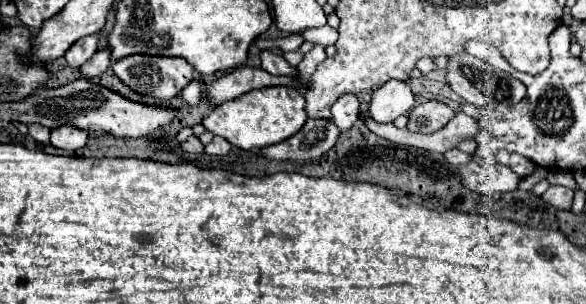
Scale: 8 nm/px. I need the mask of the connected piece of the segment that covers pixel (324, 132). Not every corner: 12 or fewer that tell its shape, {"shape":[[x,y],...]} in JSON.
{"shape":[[307,119],[293,137],[263,147],[265,159],[309,161],[327,153],[339,129]]}

